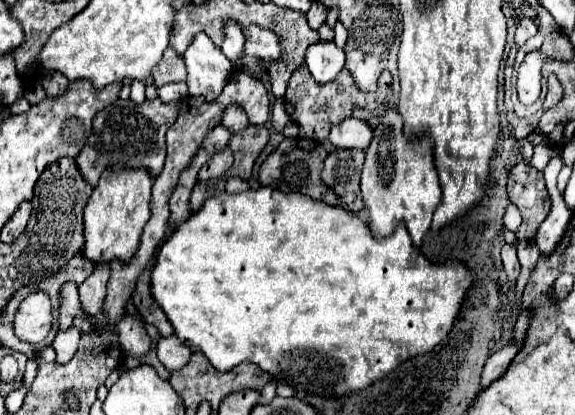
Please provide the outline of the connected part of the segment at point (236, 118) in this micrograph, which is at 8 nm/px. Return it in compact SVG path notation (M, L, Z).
M230 106L226 112L224 112L224 118L222 118L222 126L226 126L230 132L240 132L248 126L248 120L246 120L246 114L242 108L238 106Z

